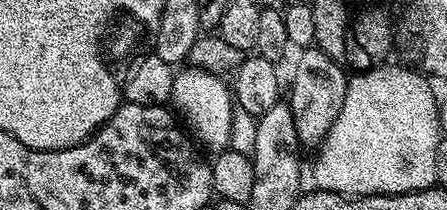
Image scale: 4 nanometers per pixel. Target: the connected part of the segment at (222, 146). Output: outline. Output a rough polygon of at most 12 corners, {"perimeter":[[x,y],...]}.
{"perimeter":[[193,66],[175,75],[177,119],[203,149],[231,147],[231,85]]}

